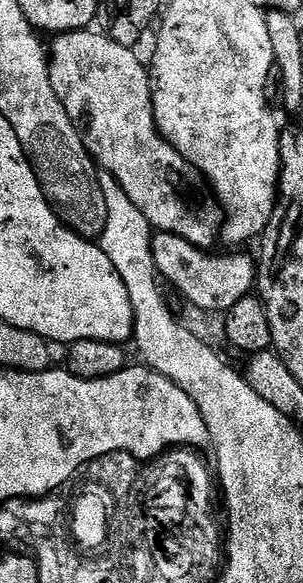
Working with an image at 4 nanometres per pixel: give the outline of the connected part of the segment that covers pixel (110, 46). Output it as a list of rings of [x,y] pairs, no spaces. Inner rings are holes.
[[[84,29],[81,31],[68,31],[59,33],[54,36],[55,44],[49,47],[49,77],[53,85],[53,93],[57,95],[61,101],[61,105],[65,107],[65,113],[69,113],[69,121],[73,121],[75,128],[79,130],[79,135],[83,138],[85,149],[90,153],[91,158],[102,170],[107,171],[117,181],[117,185],[121,185],[121,189],[125,189],[125,193],[129,193],[129,201],[133,201],[133,205],[137,205],[137,209],[141,209],[141,213],[145,213],[145,217],[150,221],[152,228],[156,232],[168,231],[177,237],[181,237],[185,241],[189,241],[194,247],[211,249],[211,247],[220,238],[224,214],[223,209],[219,205],[219,200],[215,198],[208,182],[199,174],[189,161],[185,161],[185,157],[181,157],[181,153],[177,153],[177,149],[171,142],[159,132],[158,125],[155,124],[155,114],[153,113],[153,101],[151,100],[151,77],[148,68],[134,54],[132,48],[121,45],[117,41],[113,41],[110,34],[103,33],[98,35],[95,29]]]

